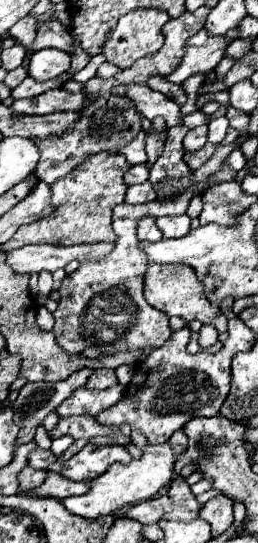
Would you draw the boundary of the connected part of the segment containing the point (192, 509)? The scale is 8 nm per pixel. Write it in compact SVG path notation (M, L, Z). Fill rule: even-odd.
M176 477L170 483L170 489L156 499L140 501L132 507L126 507L126 517L140 521L142 525L158 523L162 519L168 521L194 521L200 517L202 505L196 501L196 497L190 491L190 485L186 479Z

